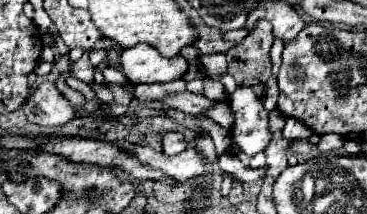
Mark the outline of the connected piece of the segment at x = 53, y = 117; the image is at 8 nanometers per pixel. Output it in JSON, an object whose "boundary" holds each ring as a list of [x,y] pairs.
{"boundary":[[[42,83],[34,95],[22,105],[28,123],[36,123],[42,127],[60,127],[68,121],[76,119],[76,111],[70,101],[56,89],[54,83]]]}

